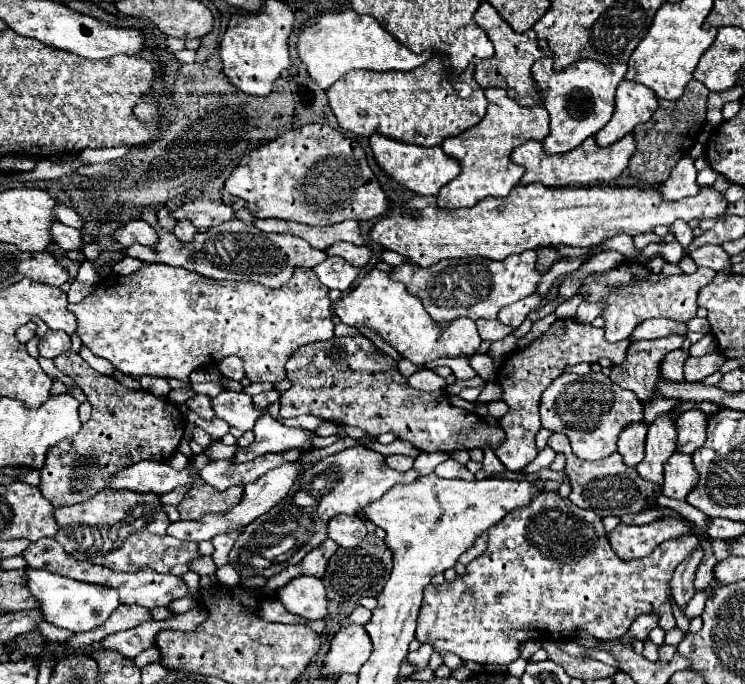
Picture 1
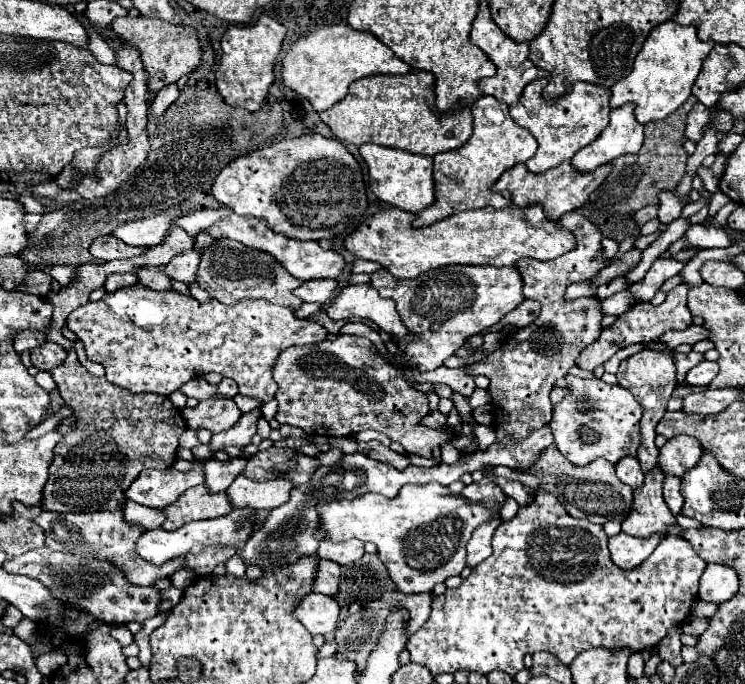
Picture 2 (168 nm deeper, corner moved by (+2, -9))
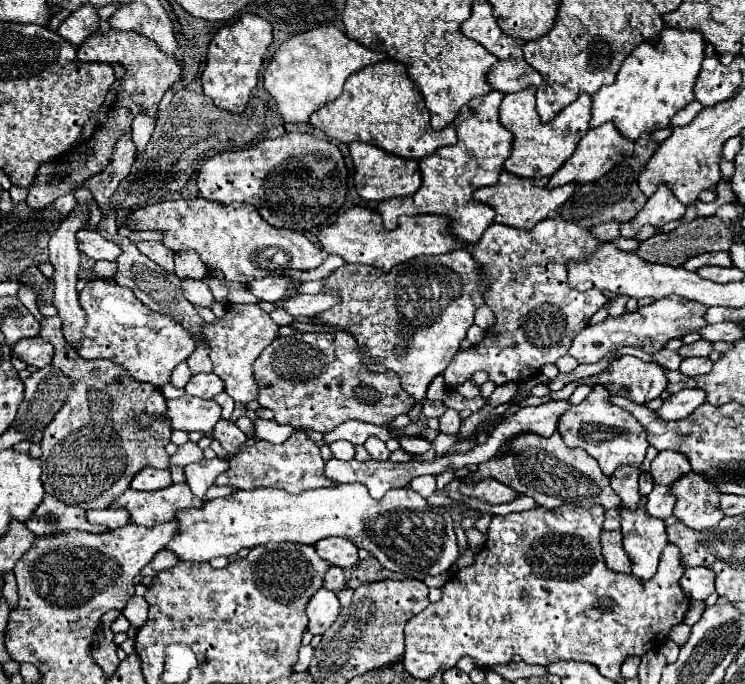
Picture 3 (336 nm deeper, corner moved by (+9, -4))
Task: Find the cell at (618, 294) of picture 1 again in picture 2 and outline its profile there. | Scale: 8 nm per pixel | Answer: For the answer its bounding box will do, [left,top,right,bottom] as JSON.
[577,285,693,371]

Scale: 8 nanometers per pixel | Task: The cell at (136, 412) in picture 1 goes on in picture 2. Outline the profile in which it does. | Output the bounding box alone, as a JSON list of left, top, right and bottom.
[43,349,185,513]

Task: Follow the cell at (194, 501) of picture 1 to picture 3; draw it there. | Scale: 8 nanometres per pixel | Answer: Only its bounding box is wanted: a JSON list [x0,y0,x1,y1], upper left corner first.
[112,482,204,526]

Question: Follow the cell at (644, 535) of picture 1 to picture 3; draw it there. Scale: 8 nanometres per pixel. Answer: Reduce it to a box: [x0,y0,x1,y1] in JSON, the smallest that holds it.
[602,530,632,572]

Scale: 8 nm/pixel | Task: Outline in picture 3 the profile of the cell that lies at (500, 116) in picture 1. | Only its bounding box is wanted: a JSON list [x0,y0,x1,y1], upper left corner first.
[378,92,514,244]

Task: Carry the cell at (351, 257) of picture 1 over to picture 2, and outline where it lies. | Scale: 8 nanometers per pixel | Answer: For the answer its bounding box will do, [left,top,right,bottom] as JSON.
[201,213,345,281]

